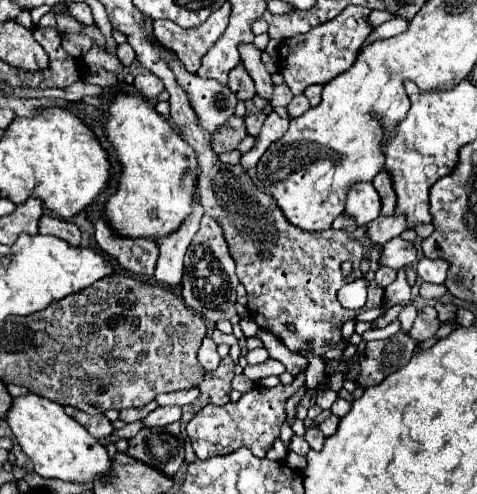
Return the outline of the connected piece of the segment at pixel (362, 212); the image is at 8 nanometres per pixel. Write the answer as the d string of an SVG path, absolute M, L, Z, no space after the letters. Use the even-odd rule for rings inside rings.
M357 182L349 190L345 212L355 216L357 224L369 224L381 214L381 198L371 182Z

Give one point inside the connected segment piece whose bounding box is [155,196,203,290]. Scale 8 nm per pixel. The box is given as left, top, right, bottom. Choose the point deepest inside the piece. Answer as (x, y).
(170, 267)

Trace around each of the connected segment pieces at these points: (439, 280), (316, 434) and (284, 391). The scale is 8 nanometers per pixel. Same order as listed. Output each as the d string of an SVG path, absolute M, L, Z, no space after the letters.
M423 258L417 264L417 274L421 276L423 282L433 282L433 284L443 284L447 278L447 268L449 262L447 260L431 260L431 258Z
M307 428L305 440L309 442L309 446L311 446L313 450L321 450L321 448L323 448L323 442L325 442L325 434L323 434L319 428Z
M305 370L295 376L291 386L255 386L247 394L243 394L239 402L227 402L225 406L209 404L203 410L199 410L187 424L187 434L193 442L197 458L207 460L217 454L231 454L241 446L249 448L255 456L263 458L267 450L273 446L273 442L279 438L281 424L285 422L285 404L289 396L293 396L299 388L305 388Z

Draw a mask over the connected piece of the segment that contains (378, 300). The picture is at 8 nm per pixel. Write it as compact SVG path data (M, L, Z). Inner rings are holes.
M369 286L369 298L367 298L367 304L365 304L365 310L371 310L371 308L379 308L383 306L383 288L379 286Z

